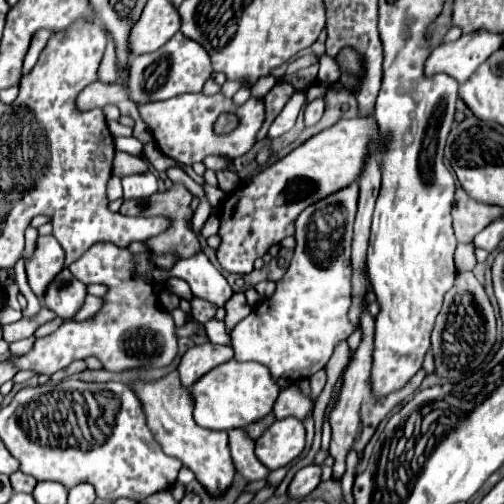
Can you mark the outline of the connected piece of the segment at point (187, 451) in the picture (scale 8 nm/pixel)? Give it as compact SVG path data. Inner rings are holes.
M170 371L168 375L160 377L160 381L146 383L142 379L132 383L132 391L142 403L146 423L154 435L154 439L160 443L160 447L166 451L166 455L172 455L182 461L190 471L194 471L196 479L212 493L220 495L224 493L234 477L234 465L228 451L228 433L224 431L208 431L200 427L192 417L192 393L180 383L178 371Z

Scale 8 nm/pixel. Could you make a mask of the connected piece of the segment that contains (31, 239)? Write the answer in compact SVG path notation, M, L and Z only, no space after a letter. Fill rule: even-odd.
M28 227L25 231L25 251L24 258L30 259L33 255L36 240L38 238L38 231L34 227Z

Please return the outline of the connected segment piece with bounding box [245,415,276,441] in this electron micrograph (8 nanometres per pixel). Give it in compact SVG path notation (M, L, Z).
M270 415L270 417L266 417L266 419L262 419L262 421L257 421L256 423L252 423L252 425L249 425L246 427L246 432L248 433L249 437L256 441L262 433L270 426L272 423L274 423L276 417L274 415Z

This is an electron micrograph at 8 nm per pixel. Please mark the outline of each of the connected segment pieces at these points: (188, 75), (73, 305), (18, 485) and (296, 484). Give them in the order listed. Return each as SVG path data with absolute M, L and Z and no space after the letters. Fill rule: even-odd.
M180 31L160 47L160 51L152 51L152 55L138 55L130 61L130 79L128 79L128 95L134 103L162 101L182 93L200 93L204 83L212 75L210 55L200 47L200 43L184 37Z
M64 269L50 283L46 297L44 297L44 307L52 309L56 315L68 321L84 305L86 295L88 295L86 285L80 283L68 269Z
M16 471L16 473L10 475L10 483L12 483L16 493L32 493L38 481L34 477L30 477L30 475L24 475L22 471Z
M308 465L308 467L300 469L288 485L288 497L294 501L308 497L316 489L316 485L320 483L320 473L322 471L316 465Z

